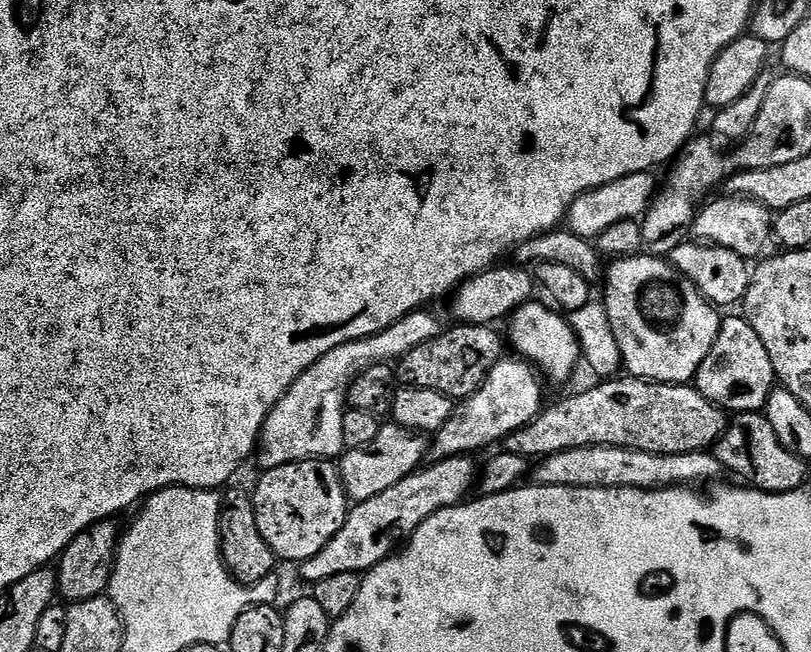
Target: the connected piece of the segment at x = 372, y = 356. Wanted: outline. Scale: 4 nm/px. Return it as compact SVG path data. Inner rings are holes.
M432 310L411 312L398 322L394 322L394 326L390 326L378 334L368 336L364 340L351 340L342 346L334 346L334 350L330 350L322 358L318 358L318 362L314 362L314 366L306 369L289 386L284 397L274 406L274 410L270 410L270 414L262 426L258 439L258 457L260 456L261 469L286 466L299 460L332 460L339 457L345 451L342 438L342 418L348 403L348 388L354 382L354 378L358 374L362 374L362 370L375 364L399 361L401 356L414 350L414 346L422 346L422 342L430 342L434 338L438 338L440 333L445 331L446 324L443 324L434 313L428 311Z

